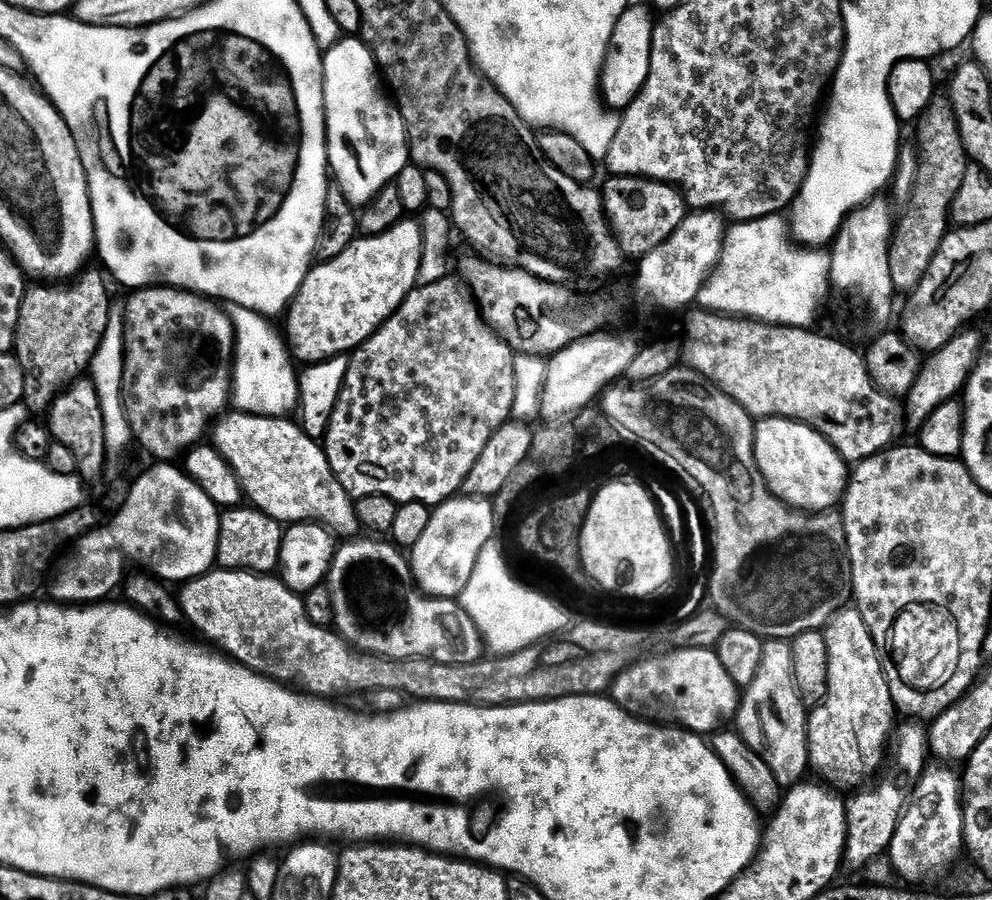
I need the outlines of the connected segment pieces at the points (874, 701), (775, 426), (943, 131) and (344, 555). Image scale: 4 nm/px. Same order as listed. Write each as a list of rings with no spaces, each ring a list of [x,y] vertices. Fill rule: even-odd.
[[[852,607],[841,608],[823,629],[830,650],[828,696],[812,716],[807,717],[811,767],[815,771],[817,768],[829,785],[840,790],[856,790],[873,779],[871,776],[879,770],[884,747],[887,744],[889,747],[894,732],[892,715],[898,712],[892,701],[892,681],[880,661],[881,645],[865,613],[859,607]]]
[[[766,416],[756,424],[756,461],[766,478],[766,482],[772,488],[772,492],[780,500],[785,500],[791,508],[803,508],[806,512],[826,512],[835,509],[844,499],[844,494],[848,490],[850,479],[850,468],[846,461],[838,454],[838,450],[833,446],[823,434],[811,428],[809,424],[801,424],[799,420],[783,420],[781,416]]]
[[[933,102],[919,121],[918,127],[920,127],[922,132],[922,140],[926,144],[926,160],[924,162],[923,160],[921,161],[918,170],[914,193],[910,198],[912,199],[912,206],[908,210],[902,228],[900,229],[899,227],[897,229],[889,250],[890,273],[896,291],[900,294],[904,294],[904,292],[906,292],[906,294],[914,293],[916,288],[919,287],[926,278],[930,266],[934,262],[934,258],[942,246],[945,236],[947,236],[950,231],[952,204],[956,201],[956,195],[962,186],[962,180],[966,178],[966,170],[970,166],[968,151],[964,148],[962,134],[958,130],[956,116],[952,113],[952,105],[948,102],[944,102],[944,104],[940,103],[941,102]]]
[[[384,538],[360,539],[341,543],[337,547],[326,581],[331,593],[335,631],[357,652],[391,660],[437,660],[443,664],[469,664],[485,655],[486,645],[480,628],[463,603],[431,595],[414,582],[413,573],[409,571],[410,560],[403,547]]]

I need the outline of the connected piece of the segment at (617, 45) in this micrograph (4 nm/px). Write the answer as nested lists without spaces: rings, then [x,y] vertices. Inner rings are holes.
[[[629,6],[614,26],[612,41],[604,59],[604,71],[600,74],[599,89],[609,109],[629,108],[644,91],[652,70],[652,43],[657,21],[644,8]]]

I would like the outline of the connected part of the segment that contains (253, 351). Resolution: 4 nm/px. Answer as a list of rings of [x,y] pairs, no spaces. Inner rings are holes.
[[[233,304],[227,313],[236,331],[231,403],[251,416],[284,418],[292,414],[288,412],[295,413],[300,404],[300,382],[298,368],[296,372],[297,365],[285,337],[281,333],[280,337],[259,312]]]

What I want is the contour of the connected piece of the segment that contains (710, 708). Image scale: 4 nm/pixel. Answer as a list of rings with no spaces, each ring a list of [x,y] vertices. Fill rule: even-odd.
[[[711,648],[671,649],[649,660],[637,659],[611,686],[611,699],[617,706],[641,720],[661,726],[679,726],[697,734],[712,734],[736,712],[736,684],[726,674],[722,662]]]

